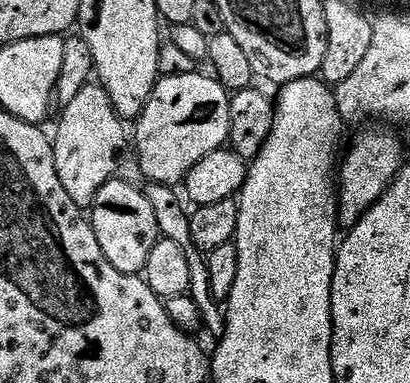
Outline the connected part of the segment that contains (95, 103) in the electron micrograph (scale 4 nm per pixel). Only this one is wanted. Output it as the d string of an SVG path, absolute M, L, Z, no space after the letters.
M91 82L76 94L76 98L68 107L61 109L62 121L58 124L58 133L53 133L52 143L54 145L54 157L56 158L56 174L60 174L60 182L72 198L72 202L79 206L89 206L94 203L96 194L108 183L109 180L115 179L118 168L118 151L122 147L127 147L128 132L125 132L124 122L116 114L108 94L102 89L101 84Z

